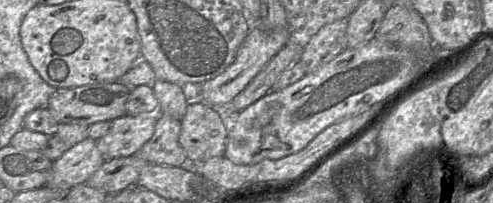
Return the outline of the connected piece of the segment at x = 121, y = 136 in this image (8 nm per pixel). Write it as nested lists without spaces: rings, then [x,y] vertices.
[[[158,110],[151,115],[124,115],[113,120],[108,134],[97,140],[105,161],[137,155],[155,131]]]

